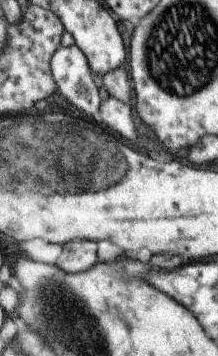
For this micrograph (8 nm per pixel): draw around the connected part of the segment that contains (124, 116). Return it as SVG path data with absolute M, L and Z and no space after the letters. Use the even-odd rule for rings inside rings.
M108 95L106 99L101 100L100 124L112 128L112 131L118 132L122 138L134 140L136 134L132 132L133 124L130 116L132 116L132 112L130 112L129 105L116 97Z

